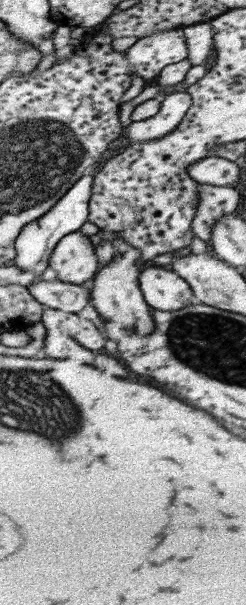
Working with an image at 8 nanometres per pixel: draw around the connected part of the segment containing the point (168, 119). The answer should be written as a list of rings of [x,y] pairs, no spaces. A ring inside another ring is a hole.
[[[172,92],[161,98],[159,112],[144,121],[132,122],[123,128],[123,133],[128,138],[127,145],[136,141],[148,142],[160,139],[180,126],[182,118],[187,115],[191,106],[191,95],[186,92]]]

